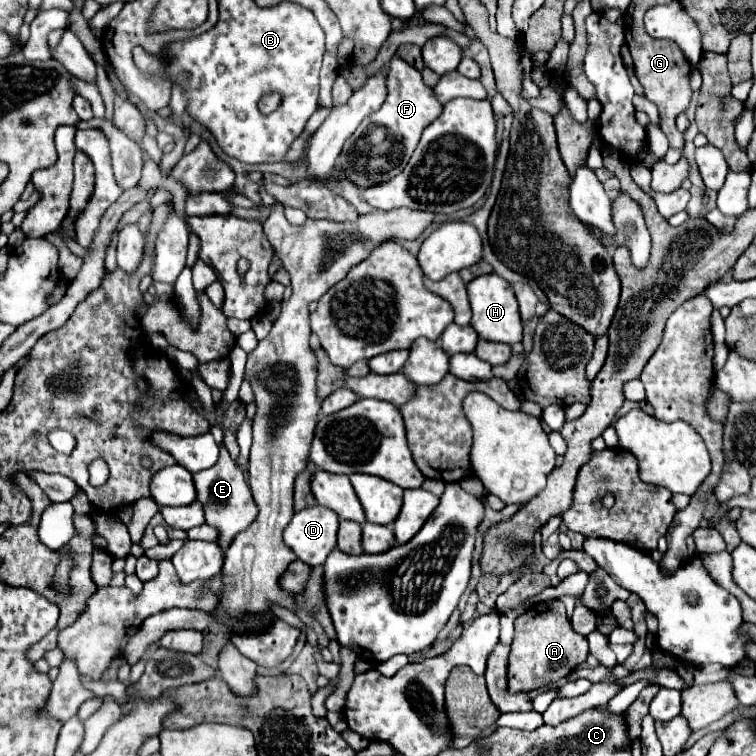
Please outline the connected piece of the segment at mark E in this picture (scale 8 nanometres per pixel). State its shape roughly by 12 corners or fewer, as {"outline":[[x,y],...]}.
{"outline":[[222,445],[196,473],[206,523],[226,549],[258,515],[244,473]]}

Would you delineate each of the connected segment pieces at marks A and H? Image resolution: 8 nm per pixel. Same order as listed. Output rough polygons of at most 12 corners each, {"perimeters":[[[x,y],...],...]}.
{"perimeters":[[[560,599],[516,619],[508,693],[582,665],[588,639]],[[496,273],[468,283],[480,339],[522,341],[518,301]]]}

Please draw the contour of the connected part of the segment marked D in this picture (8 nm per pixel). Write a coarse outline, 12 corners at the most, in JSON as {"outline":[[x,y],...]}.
{"outline":[[322,505],[298,511],[284,543],[316,567],[336,549],[338,515]]}

